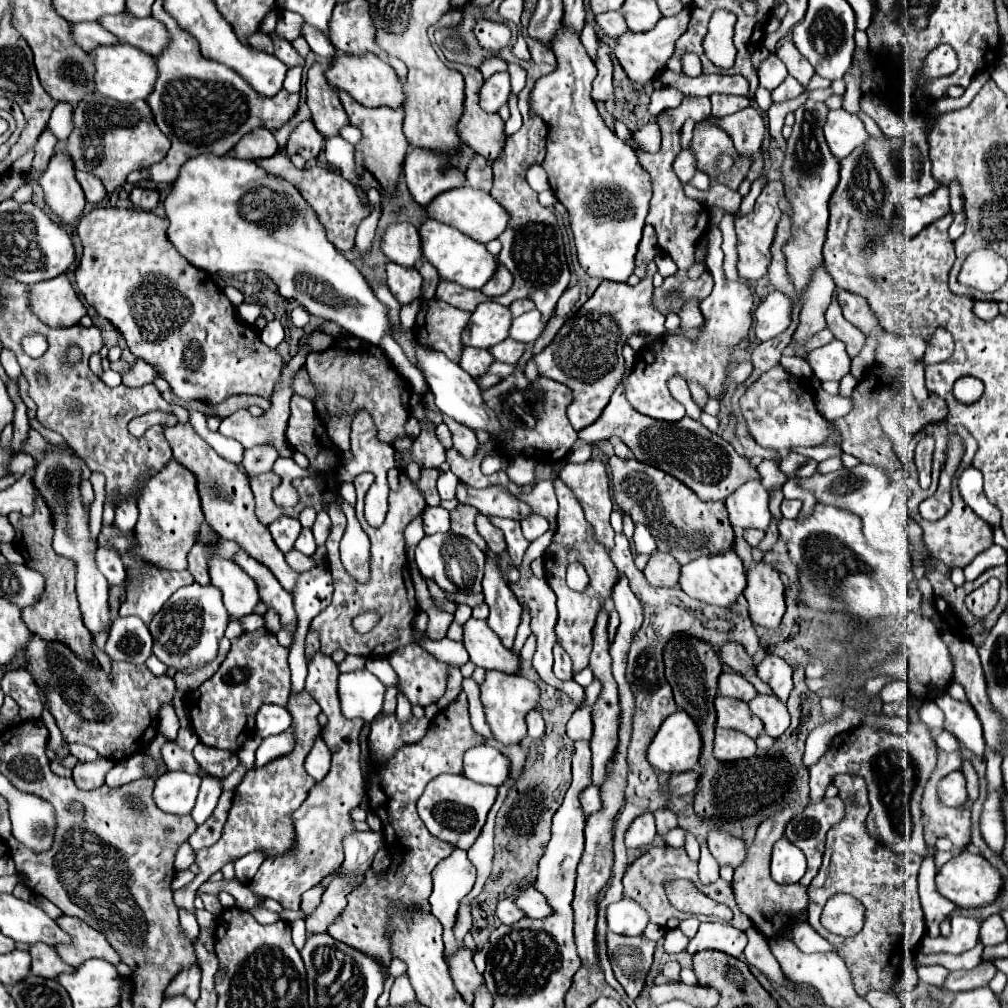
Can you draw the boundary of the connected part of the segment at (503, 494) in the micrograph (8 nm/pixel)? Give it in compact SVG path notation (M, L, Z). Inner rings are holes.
M459 482L457 486L457 500L461 504L475 506L485 516L503 516L513 520L525 520L533 510L523 500L519 500L515 494L502 486L492 486L475 490Z

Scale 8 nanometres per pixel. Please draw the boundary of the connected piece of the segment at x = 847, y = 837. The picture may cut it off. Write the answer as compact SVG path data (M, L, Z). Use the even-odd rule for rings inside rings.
M839 774L833 778L833 784L839 790L839 798L845 802L845 816L841 822L837 822L825 842L821 872L813 882L809 884L809 910L807 910L807 922L821 934L821 910L825 902L835 892L847 892L855 896L865 906L865 926L855 936L849 938L847 946L839 946L839 956L847 962L847 966L853 972L853 984L859 996L865 996L869 990L891 990L893 988L893 970L891 970L891 950L897 946L897 942L905 936L905 926L901 924L901 902L899 902L899 890L903 888L907 874L901 868L901 856L893 854L893 850L887 850L881 846L881 842L869 838L865 830L865 818L871 810L867 800L865 782L859 776ZM849 794L857 796L857 806L849 804Z

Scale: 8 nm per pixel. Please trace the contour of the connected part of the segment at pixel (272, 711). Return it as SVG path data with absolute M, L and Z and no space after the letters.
M263 704L257 712L257 734L261 738L281 734L289 728L291 714L277 704Z

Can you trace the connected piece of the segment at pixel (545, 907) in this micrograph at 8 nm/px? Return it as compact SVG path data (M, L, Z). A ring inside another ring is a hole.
M533 886L519 890L519 894L515 896L513 902L515 902L515 906L517 906L527 918L545 918L545 916L551 912L549 904L545 902L545 896L539 894Z

